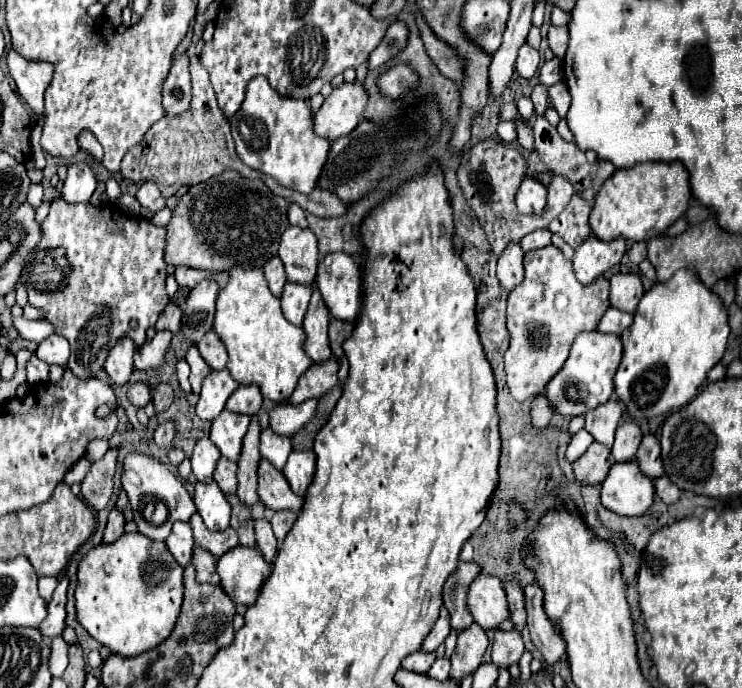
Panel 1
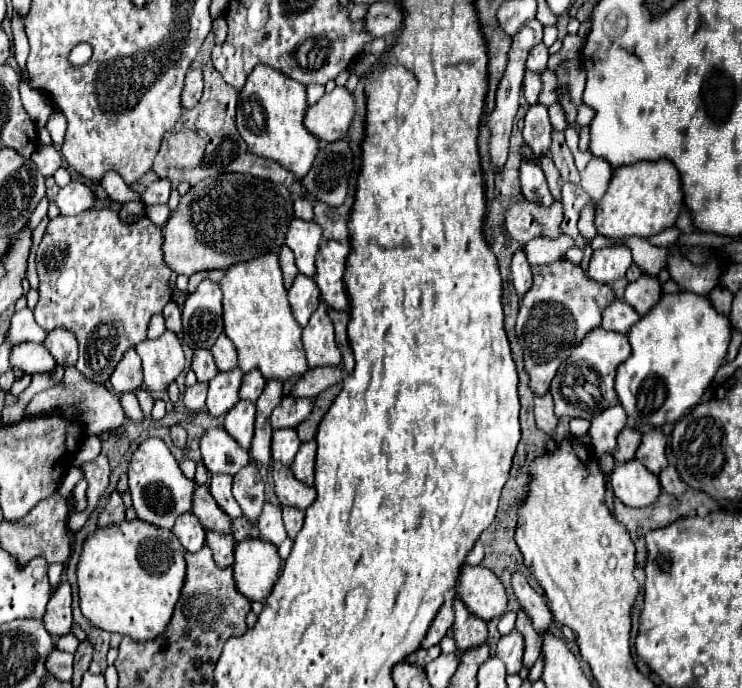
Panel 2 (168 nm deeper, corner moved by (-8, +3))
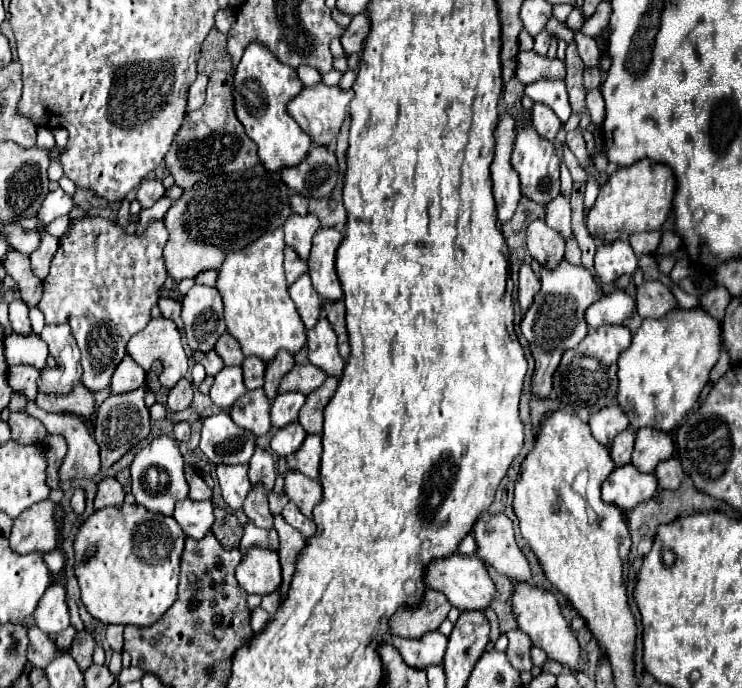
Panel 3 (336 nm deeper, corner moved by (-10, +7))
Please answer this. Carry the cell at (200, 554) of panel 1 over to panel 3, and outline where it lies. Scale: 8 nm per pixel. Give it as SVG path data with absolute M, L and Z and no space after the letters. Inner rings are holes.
M215 508L215 524L211 530L215 532L215 538L223 544L223 548L227 548L227 550L239 548L243 528L233 514L225 512L223 508Z

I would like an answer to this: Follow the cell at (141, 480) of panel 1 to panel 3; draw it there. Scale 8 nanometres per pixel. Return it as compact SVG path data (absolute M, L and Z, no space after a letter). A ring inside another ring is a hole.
M165 434L157 436L151 444L147 444L145 448L141 448L133 460L131 468L131 486L133 486L133 496L135 502L143 508L147 508L149 512L161 512L163 516L173 516L173 508L179 500L185 500L189 496L189 484L185 480L185 462L183 456L177 448L177 442ZM149 468L157 468L159 470L159 486L157 490L149 490L145 484L145 474Z

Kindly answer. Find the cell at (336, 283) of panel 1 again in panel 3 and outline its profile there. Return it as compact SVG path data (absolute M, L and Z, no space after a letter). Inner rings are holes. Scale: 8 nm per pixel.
M321 228L315 234L311 256L309 256L309 276L315 290L325 300L341 300L343 290L335 272L337 248L343 240L343 234L335 228Z

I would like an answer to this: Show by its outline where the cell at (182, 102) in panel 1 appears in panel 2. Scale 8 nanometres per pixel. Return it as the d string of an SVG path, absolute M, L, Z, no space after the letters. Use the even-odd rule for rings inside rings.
M191 68L185 76L185 88L181 94L183 108L193 108L199 102L201 94L203 94L203 72Z

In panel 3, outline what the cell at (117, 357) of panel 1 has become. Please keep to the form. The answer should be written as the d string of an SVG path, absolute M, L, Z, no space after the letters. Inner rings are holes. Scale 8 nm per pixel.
M127 354L113 372L111 392L113 394L123 394L123 392L129 392L129 390L135 390L135 388L143 386L143 382L145 382L143 368L139 368L139 364L135 364L135 360Z

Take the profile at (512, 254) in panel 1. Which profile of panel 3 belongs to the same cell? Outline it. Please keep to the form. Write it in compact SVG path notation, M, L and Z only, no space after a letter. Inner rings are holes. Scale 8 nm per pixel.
M523 264L519 270L519 304L523 310L531 306L531 300L539 292L539 288L539 276L531 270L529 264Z

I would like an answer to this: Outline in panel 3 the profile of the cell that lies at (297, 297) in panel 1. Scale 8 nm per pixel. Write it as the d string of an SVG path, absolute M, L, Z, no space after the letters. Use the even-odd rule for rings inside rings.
M303 274L299 280L295 280L289 286L291 300L295 302L295 308L305 324L305 328L313 328L317 318L321 316L321 296L315 292L309 274Z

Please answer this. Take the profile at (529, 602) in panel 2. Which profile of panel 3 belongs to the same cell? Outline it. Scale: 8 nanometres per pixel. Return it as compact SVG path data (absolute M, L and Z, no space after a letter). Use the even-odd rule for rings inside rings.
M505 514L481 516L473 528L477 554L515 584L533 584L531 570L515 544L513 524Z

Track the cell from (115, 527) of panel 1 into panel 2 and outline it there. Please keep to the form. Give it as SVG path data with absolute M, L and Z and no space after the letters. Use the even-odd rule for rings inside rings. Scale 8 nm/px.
M113 492L105 504L105 508L99 512L99 526L105 528L105 526L113 526L113 524L119 524L125 520L125 506L123 506L123 500L119 496L119 492Z

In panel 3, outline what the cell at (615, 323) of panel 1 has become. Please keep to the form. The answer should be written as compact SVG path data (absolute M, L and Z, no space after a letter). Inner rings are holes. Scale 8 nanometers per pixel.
M615 290L587 308L587 324L597 328L603 324L625 324L635 314L635 300L625 290Z

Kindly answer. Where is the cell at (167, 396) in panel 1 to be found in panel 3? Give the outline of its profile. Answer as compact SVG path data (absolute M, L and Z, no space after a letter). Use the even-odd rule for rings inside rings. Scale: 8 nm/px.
M183 378L183 380L179 380L177 386L173 386L169 390L169 402L167 402L167 406L171 410L179 412L179 410L185 410L191 404L191 398L193 398L193 386L191 386L191 382L187 378Z

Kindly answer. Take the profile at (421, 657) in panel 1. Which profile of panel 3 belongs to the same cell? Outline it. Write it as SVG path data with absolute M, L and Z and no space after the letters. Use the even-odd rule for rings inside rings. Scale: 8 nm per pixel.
M427 632L427 636L419 640L399 640L399 636L393 636L391 642L401 652L403 660L413 668L441 664L447 648L447 636L443 636L441 632Z

